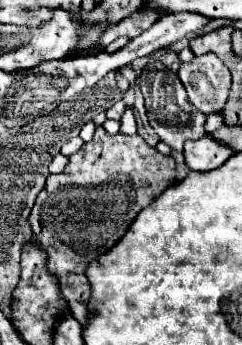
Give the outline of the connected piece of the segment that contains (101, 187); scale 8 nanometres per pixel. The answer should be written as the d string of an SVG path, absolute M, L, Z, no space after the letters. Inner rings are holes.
M96 127L94 139L70 155L70 163L60 175L48 177L30 213L30 225L48 253L48 271L58 275L72 317L82 327L88 323L88 263L112 249L124 237L136 215L174 181L176 169L170 155L160 155L154 147L148 147L140 135L108 135L104 127Z

